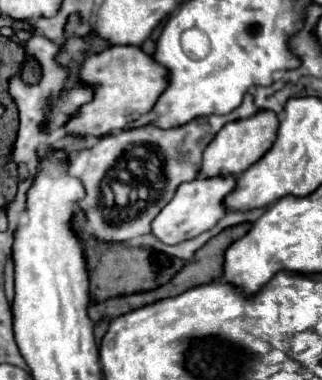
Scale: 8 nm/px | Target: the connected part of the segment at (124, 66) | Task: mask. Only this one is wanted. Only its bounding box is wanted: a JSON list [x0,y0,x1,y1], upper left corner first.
[65,45,169,137]

